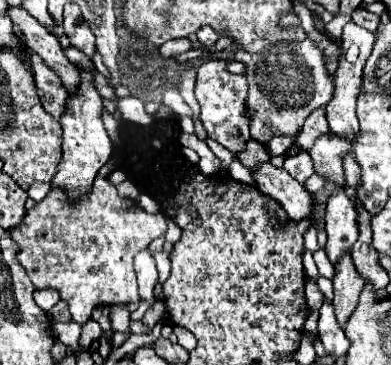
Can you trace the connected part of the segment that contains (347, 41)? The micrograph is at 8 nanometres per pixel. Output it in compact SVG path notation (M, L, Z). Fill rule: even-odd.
M348 22L344 26L344 32L341 37L342 55L340 56L340 66L334 74L334 98L328 102L326 106L326 120L330 126L330 132L338 134L338 136L356 136L358 134L358 118L356 118L356 98L360 94L362 88L362 68L368 60L368 56L372 54L372 46L374 46L374 34L364 30L362 26Z

